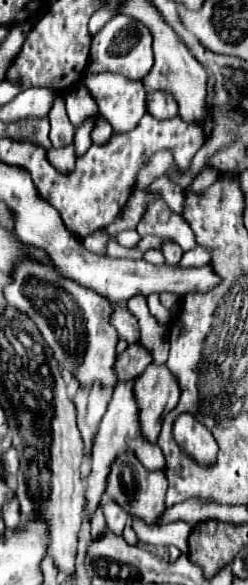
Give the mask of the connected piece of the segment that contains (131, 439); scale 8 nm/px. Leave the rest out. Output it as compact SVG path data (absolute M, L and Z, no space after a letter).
M117 383L115 385L111 405L109 405L105 417L101 419L99 431L95 435L95 441L93 441L93 469L87 477L85 511L83 511L83 515L87 519L91 519L95 509L101 505L101 497L103 497L103 491L107 487L107 475L111 473L111 465L123 453L133 453L143 463L143 467L147 467L147 471L163 471L165 469L165 459L163 459L161 449L159 447L147 447L147 443L143 443L143 439L139 439L139 411L137 411L135 399L131 395L131 383Z

